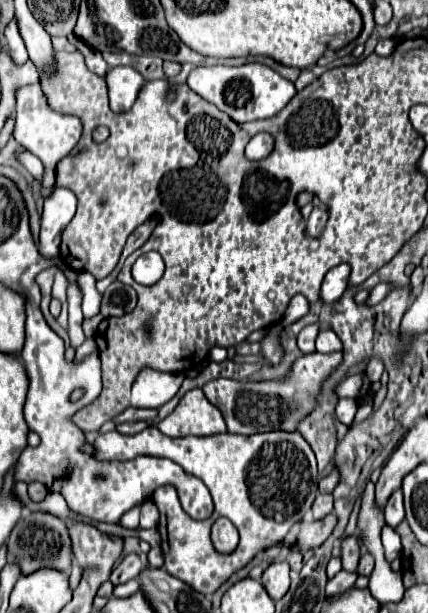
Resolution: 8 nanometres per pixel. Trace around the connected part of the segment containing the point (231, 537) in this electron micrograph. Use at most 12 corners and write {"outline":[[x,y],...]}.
{"outline":[[227,518],[211,529],[215,550],[229,554],[239,542],[239,532]]}

